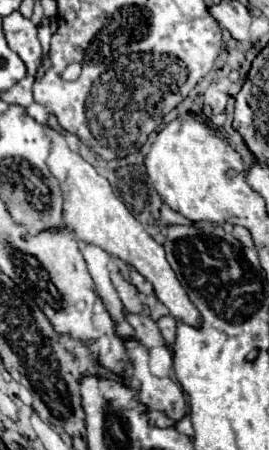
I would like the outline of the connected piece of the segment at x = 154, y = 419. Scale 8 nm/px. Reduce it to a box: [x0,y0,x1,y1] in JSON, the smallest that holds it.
[149,410,175,428]

